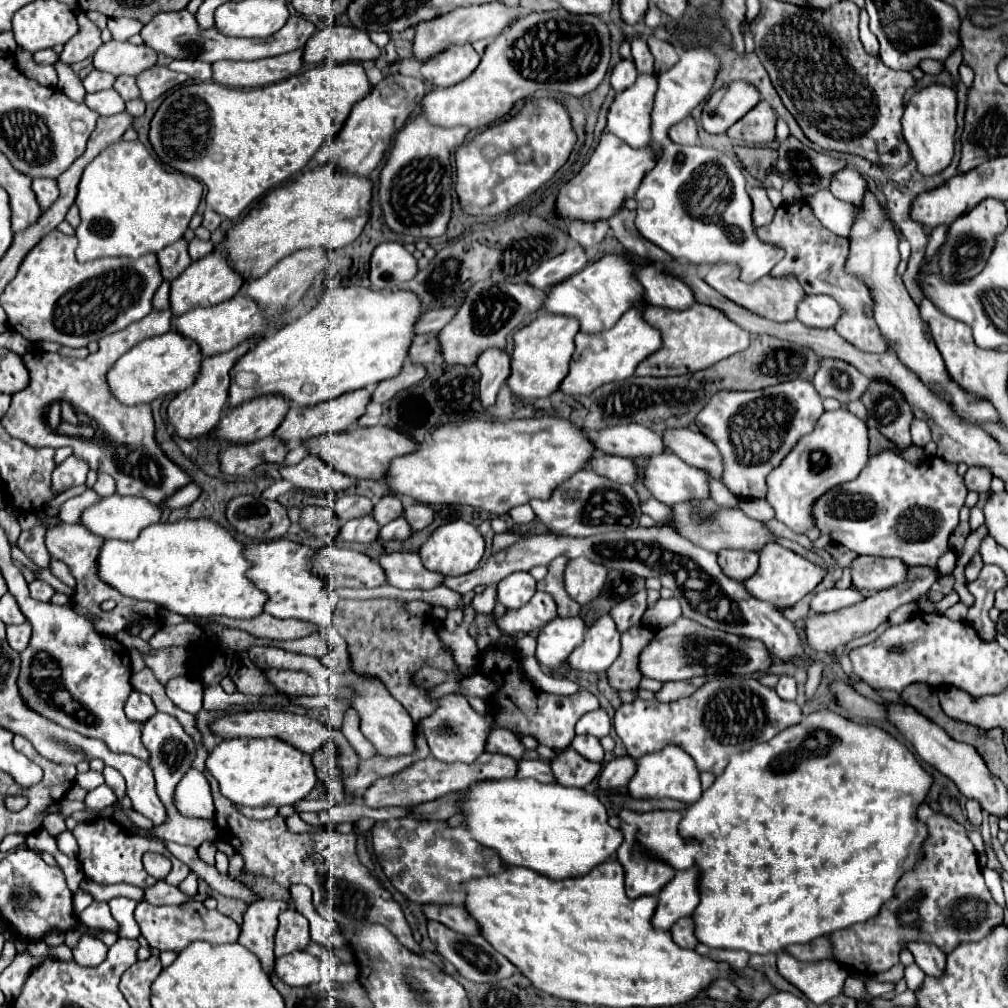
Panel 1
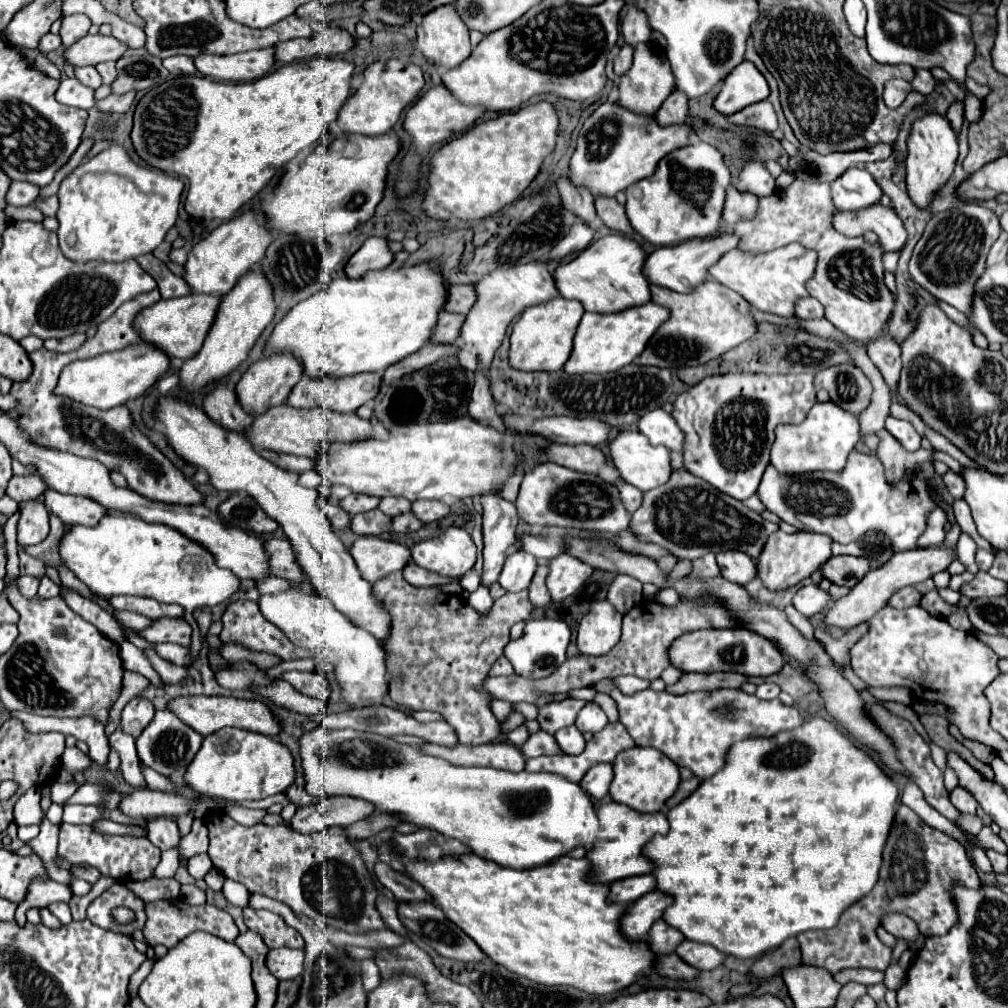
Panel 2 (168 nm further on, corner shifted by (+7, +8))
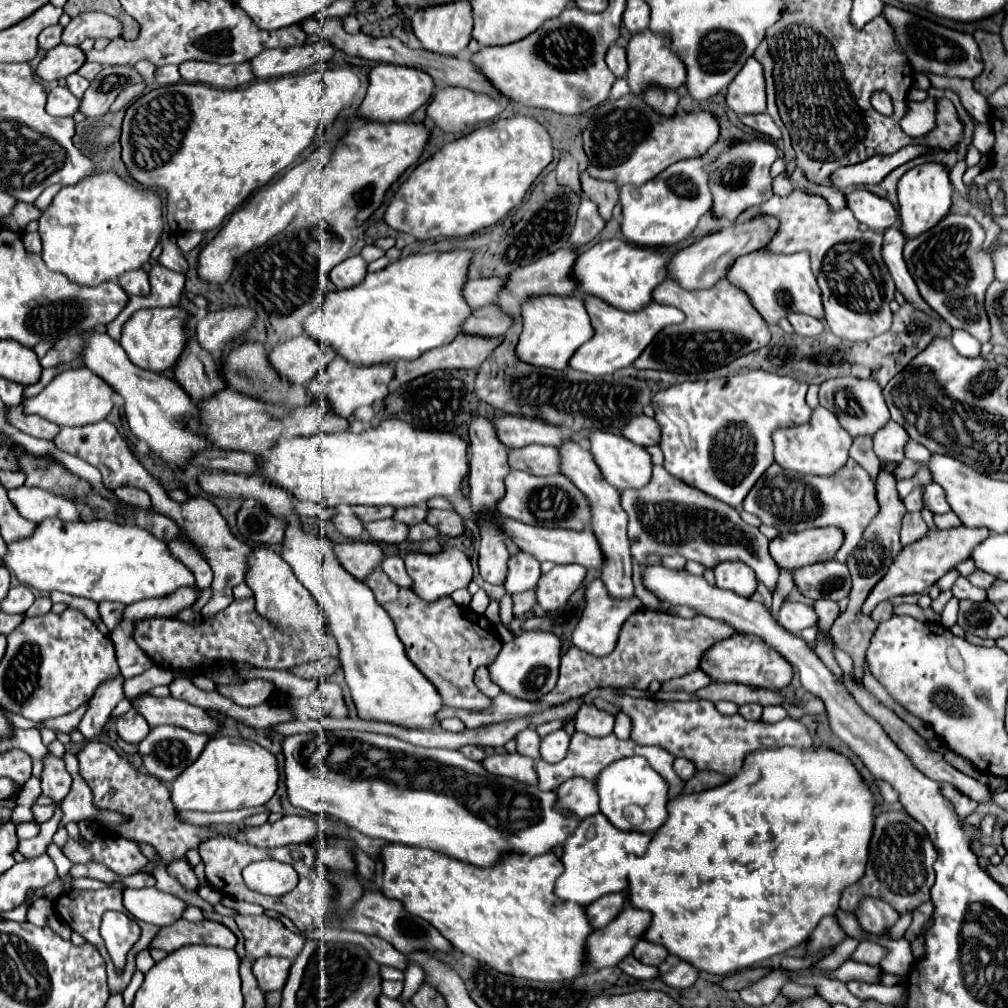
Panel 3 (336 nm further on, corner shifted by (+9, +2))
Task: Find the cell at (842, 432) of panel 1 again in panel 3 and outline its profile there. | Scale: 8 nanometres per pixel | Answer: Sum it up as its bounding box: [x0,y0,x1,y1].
[774,407,852,477]

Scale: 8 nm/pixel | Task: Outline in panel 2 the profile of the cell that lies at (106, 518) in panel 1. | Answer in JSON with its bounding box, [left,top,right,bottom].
[44,489,106,525]

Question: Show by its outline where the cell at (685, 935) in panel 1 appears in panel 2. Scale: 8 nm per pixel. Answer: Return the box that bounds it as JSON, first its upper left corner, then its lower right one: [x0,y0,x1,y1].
[646,919,682,955]

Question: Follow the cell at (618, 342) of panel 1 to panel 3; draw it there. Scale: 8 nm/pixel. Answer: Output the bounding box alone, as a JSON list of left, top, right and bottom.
[570,297,684,377]

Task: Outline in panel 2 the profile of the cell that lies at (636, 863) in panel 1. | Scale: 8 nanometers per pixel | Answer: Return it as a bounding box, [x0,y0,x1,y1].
[608,875,654,905]

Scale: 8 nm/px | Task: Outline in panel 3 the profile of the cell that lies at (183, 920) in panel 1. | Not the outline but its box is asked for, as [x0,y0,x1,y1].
[150,919,236,953]

